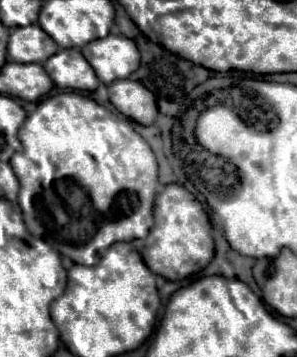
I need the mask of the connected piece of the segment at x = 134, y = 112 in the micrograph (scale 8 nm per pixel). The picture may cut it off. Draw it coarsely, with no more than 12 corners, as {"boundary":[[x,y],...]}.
{"boundary":[[119,79],[109,101],[139,125],[153,125],[155,95],[139,81]]}

